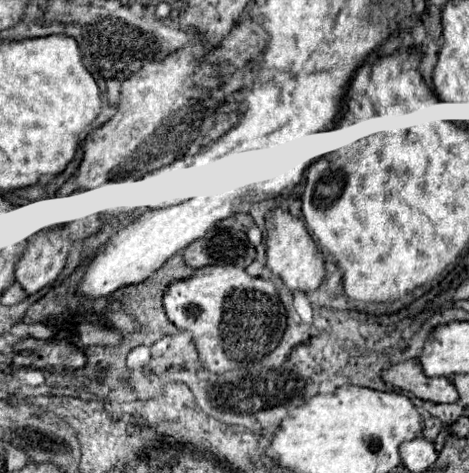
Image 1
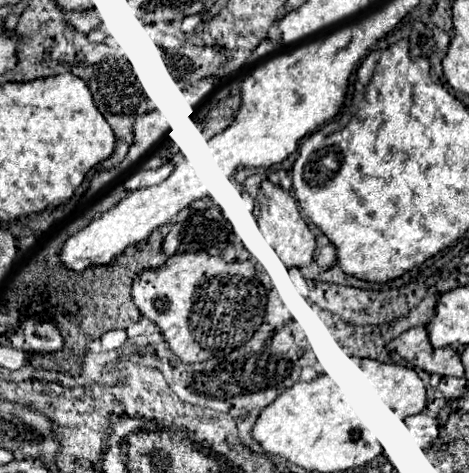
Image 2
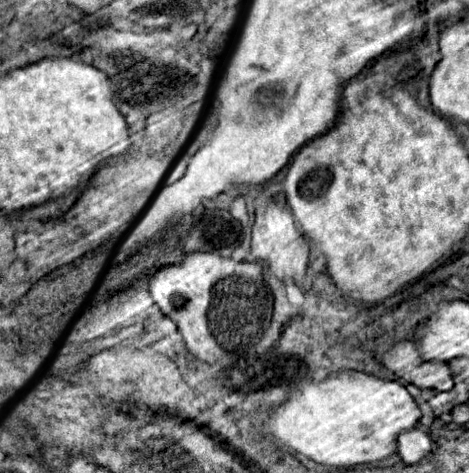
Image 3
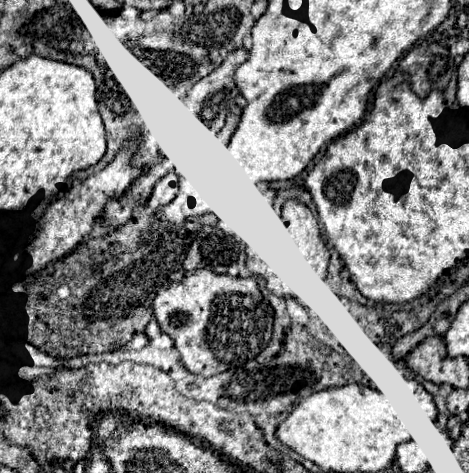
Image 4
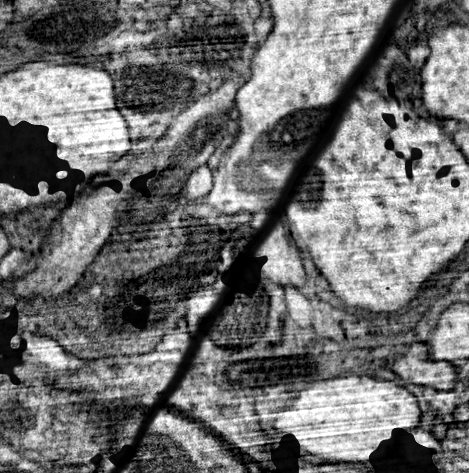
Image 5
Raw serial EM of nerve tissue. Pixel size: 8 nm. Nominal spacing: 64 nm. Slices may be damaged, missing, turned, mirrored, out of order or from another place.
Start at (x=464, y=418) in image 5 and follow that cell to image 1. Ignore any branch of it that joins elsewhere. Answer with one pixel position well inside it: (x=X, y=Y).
(x=461, y=428)

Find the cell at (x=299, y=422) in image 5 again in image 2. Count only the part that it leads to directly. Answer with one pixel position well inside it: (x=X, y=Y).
(x=336, y=423)

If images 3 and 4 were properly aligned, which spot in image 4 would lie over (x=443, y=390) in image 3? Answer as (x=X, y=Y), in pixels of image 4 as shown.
(x=459, y=386)

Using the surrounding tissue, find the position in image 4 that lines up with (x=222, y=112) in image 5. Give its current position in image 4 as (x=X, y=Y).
(x=223, y=92)

